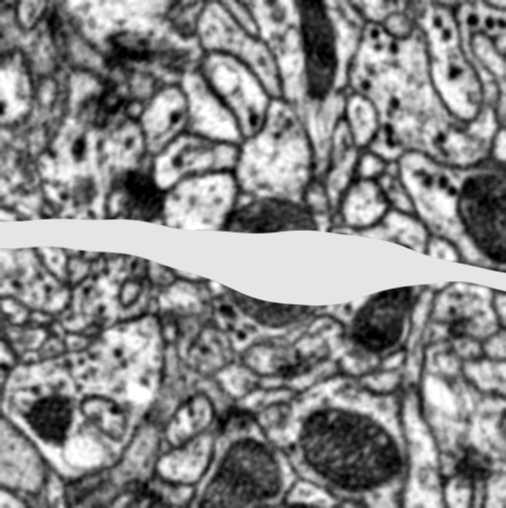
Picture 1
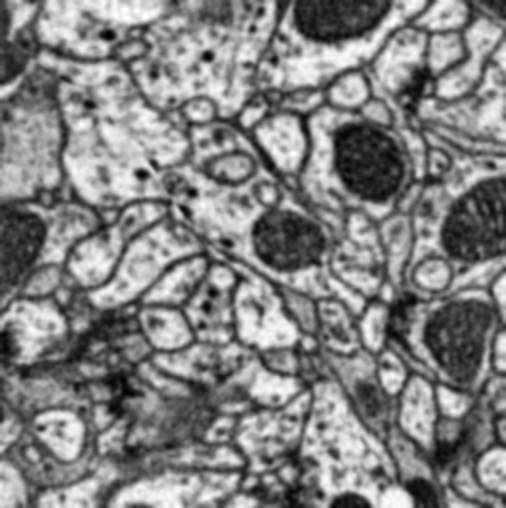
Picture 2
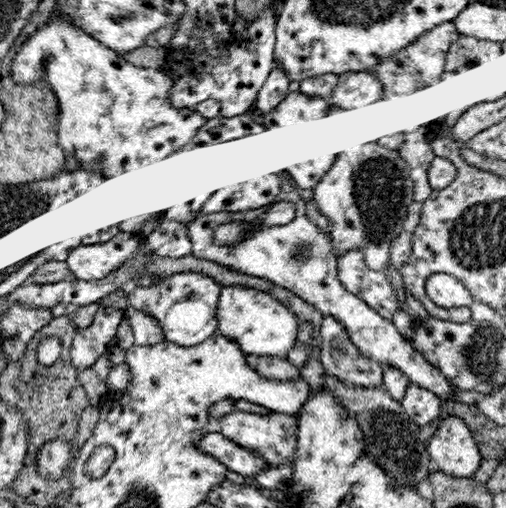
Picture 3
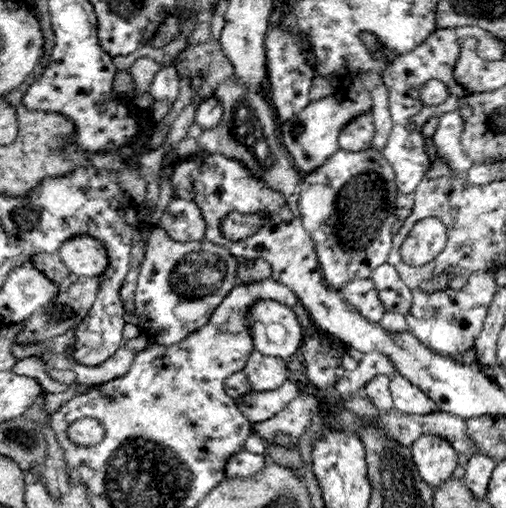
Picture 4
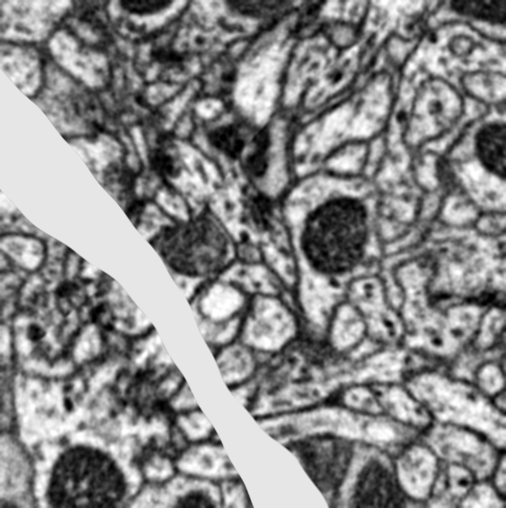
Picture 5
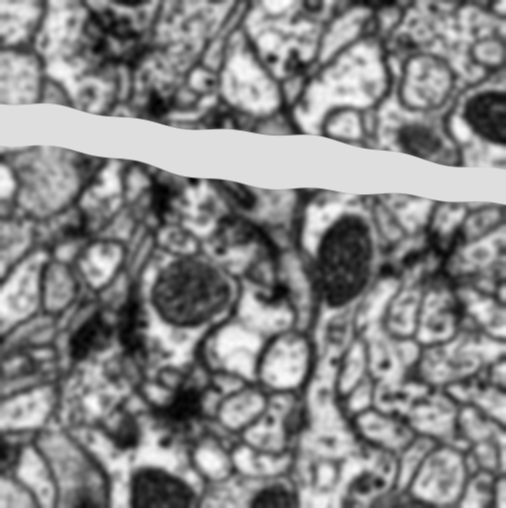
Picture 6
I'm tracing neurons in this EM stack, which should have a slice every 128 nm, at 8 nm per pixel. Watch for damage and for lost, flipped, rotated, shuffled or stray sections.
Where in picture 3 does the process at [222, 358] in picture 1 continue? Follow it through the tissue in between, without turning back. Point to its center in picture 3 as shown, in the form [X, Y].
[339, 356]

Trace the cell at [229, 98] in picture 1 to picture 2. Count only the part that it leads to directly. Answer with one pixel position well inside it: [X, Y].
[146, 257]

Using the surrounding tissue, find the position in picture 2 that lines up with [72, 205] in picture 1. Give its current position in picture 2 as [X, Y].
[174, 434]

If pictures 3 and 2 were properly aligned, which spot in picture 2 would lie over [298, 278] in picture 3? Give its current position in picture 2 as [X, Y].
[288, 268]

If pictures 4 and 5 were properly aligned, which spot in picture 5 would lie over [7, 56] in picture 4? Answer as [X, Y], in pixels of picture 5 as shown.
[28, 10]

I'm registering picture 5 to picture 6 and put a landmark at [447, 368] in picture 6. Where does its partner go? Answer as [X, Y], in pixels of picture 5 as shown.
[433, 374]

